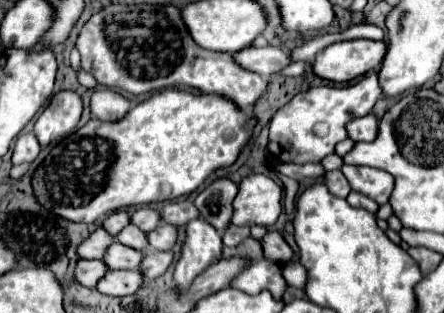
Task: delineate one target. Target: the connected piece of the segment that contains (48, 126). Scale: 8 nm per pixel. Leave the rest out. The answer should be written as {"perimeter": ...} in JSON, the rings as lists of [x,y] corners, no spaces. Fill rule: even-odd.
{"perimeter":[[[74,91],[54,93],[50,105],[40,113],[40,117],[34,123],[34,133],[40,145],[49,145],[74,133],[80,115],[82,115],[80,95],[76,95]]]}

